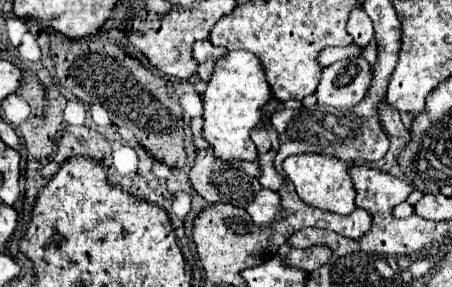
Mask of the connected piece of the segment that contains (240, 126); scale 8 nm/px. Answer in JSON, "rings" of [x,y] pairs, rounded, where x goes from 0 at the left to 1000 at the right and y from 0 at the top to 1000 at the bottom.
{"rings":[[[549,174],[500,181],[473,223],[473,251],[447,321],[451,362],[451,439],[447,474],[469,509],[473,537],[491,557],[531,551],[531,557],[566,557],[566,509],[553,488],[553,453],[566,446],[580,418],[575,376],[602,341],[593,286],[584,279],[584,251],[575,237],[575,209],[558,195]]]}

